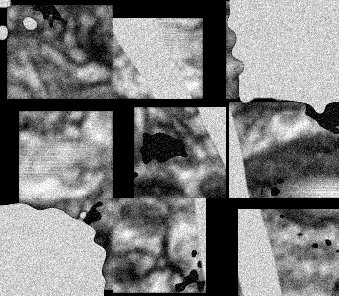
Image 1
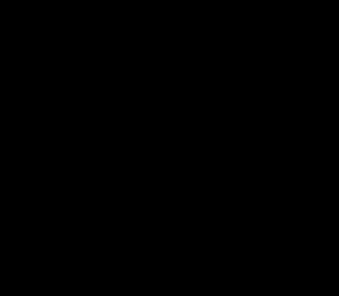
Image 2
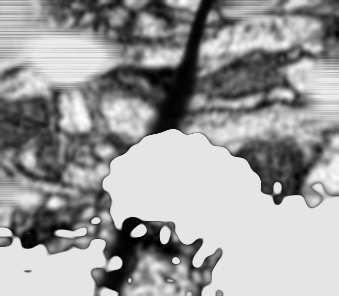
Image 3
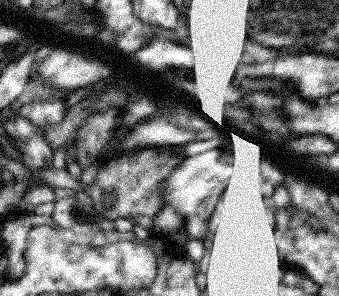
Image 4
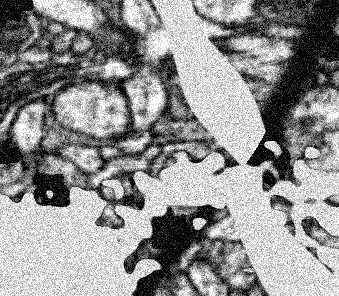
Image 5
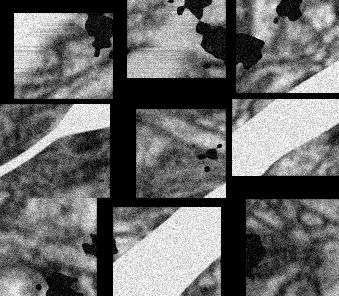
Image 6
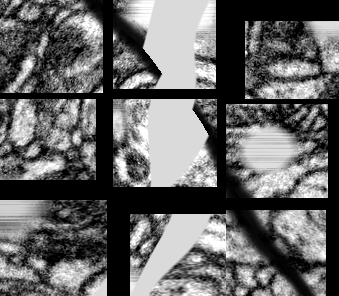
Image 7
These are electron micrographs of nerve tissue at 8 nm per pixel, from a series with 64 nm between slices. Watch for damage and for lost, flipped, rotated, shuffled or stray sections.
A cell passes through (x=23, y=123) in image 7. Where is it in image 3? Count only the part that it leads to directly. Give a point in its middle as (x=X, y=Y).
(x=75, y=114)

